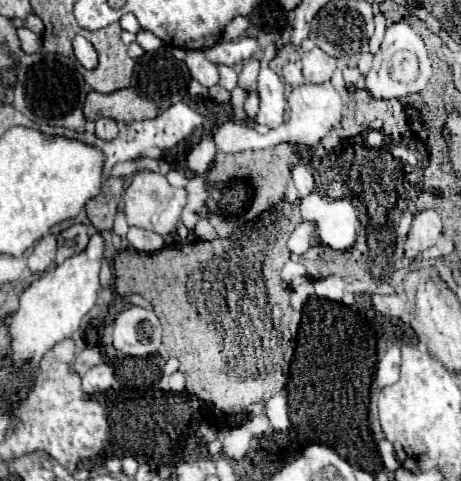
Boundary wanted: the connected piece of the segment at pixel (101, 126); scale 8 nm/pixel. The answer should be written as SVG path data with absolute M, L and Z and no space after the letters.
M101 117L97 119L97 129L95 129L97 137L105 139L105 141L111 141L117 137L119 129L117 129L117 121L115 119L107 119L107 117Z

